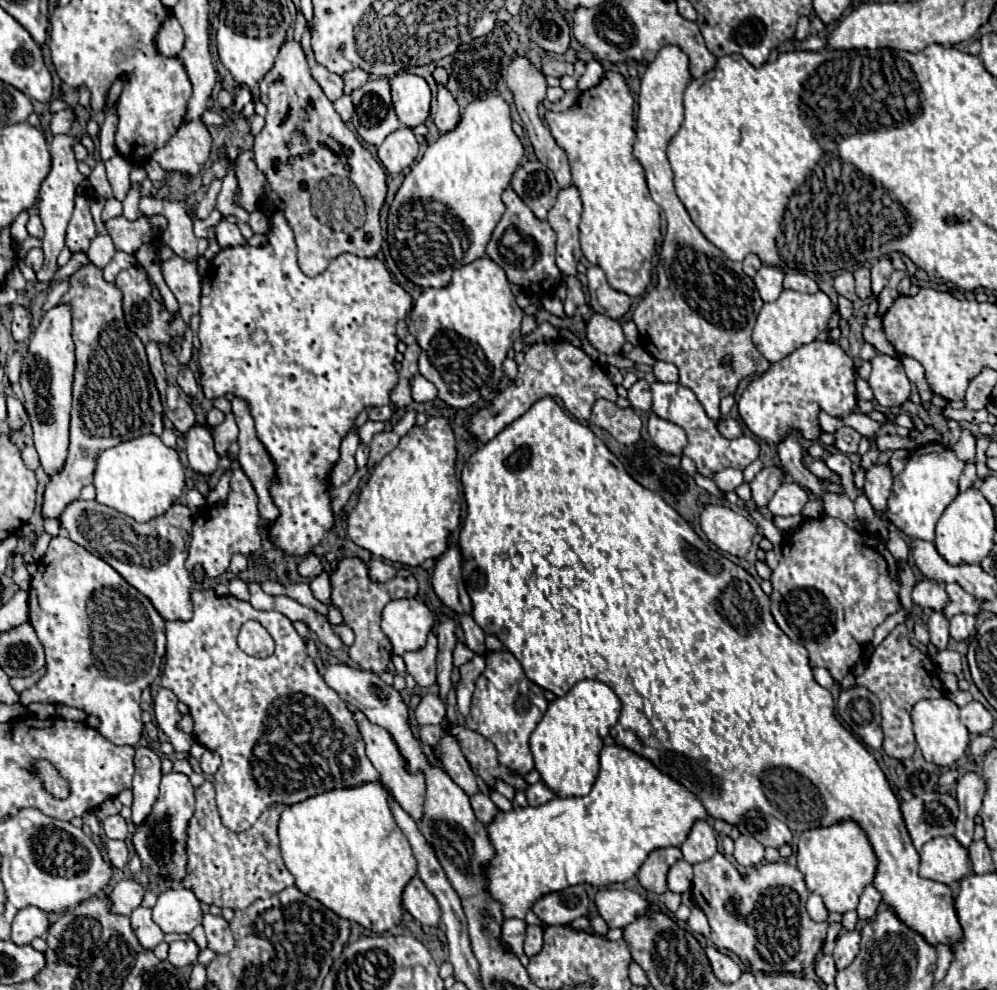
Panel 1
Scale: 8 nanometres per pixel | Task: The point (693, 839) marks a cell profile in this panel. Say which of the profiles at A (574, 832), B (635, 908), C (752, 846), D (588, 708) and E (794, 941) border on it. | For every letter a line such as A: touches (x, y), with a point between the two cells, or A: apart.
A: touches (691, 828)
B: apart
C: apart
D: apart
E: touches (705, 859)

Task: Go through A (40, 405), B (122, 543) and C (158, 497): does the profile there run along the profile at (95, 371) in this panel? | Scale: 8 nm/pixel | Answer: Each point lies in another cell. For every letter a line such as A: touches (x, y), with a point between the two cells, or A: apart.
A: touches (72, 386)
B: touches (66, 505)
C: touches (116, 445)

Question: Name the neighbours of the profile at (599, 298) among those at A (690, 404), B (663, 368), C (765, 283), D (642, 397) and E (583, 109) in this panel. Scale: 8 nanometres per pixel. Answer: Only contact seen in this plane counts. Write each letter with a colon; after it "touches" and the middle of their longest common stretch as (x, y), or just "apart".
A: apart
B: apart
C: apart
D: apart
E: touches (609, 284)

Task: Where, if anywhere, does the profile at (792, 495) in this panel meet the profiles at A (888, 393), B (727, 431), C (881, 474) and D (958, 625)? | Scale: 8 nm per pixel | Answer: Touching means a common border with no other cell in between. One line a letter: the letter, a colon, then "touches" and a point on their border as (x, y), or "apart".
A: apart
B: apart
C: apart
D: apart

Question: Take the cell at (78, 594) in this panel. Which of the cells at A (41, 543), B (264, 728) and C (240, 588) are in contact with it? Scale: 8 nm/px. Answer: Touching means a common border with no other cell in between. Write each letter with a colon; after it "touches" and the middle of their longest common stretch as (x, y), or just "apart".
A: touches (46, 551)
B: touches (165, 647)
C: apart

